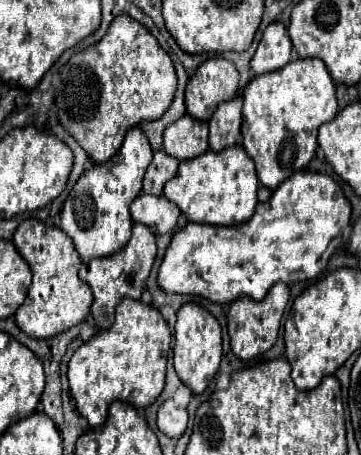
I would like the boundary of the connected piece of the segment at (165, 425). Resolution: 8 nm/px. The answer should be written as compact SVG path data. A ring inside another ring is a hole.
M167 399L157 413L157 427L167 435L167 437L179 437L187 429L187 409L177 407L173 399Z

